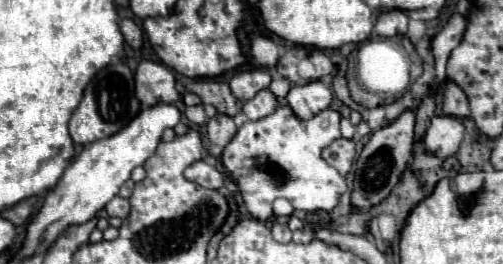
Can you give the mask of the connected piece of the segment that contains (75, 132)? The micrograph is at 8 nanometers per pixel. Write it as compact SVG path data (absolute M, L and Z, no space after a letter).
M111 63L103 67L87 85L81 105L73 113L69 121L71 139L79 145L89 145L97 139L105 139L117 131L121 131L131 119L141 111L141 103L135 97L135 79L133 71L125 63Z

